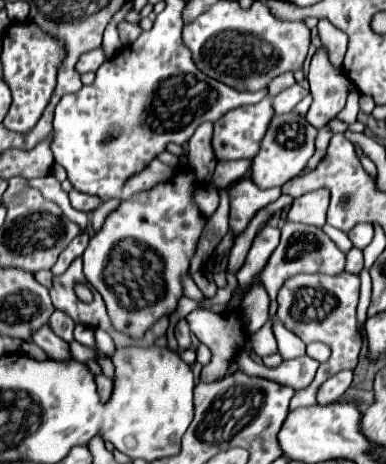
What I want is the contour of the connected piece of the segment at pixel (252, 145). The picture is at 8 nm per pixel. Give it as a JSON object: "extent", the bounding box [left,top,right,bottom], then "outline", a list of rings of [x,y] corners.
{"extent":[212,73,294,161],"outline":[[[284,73],[278,75],[270,85],[268,85],[268,95],[258,103],[258,105],[244,105],[238,109],[232,109],[230,113],[226,113],[224,117],[220,117],[214,123],[214,137],[212,137],[212,149],[218,161],[234,161],[234,159],[252,159],[262,143],[262,137],[266,135],[266,129],[274,117],[274,107],[270,105],[272,97],[276,97],[280,91],[292,87],[294,75],[292,73]]]}

